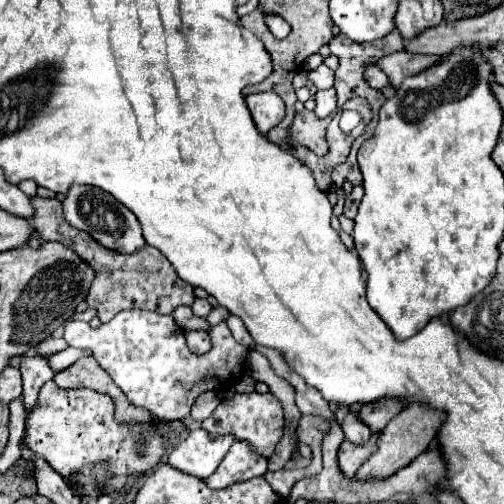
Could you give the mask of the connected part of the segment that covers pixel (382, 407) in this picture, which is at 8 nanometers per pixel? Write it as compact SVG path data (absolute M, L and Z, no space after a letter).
M381 400L381 402L373 402L373 404L365 404L361 406L361 410L357 412L357 418L369 426L369 430L375 434L375 432L381 432L387 422L399 414L403 410L403 402L397 402L397 400Z

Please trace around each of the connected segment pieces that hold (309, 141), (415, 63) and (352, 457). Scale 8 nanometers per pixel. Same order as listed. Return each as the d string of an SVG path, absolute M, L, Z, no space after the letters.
M299 112L295 116L295 122L291 126L291 138L297 144L311 148L315 154L327 154L327 146L317 146L317 140L323 142L325 140L325 128L333 116L327 118L317 118L315 112Z
M393 52L377 60L377 66L387 74L389 84L393 88L399 88L401 80L405 76L419 74L423 68L429 68L431 64L439 62L439 56L419 56L419 54L409 54L409 52Z
M373 436L369 440L369 444L365 444L363 448L355 448L355 444L341 442L339 452L337 452L337 460L339 460L339 470L343 476L353 476L357 472L357 468L363 464L363 460L367 460L367 456L371 456L371 452L375 452L377 438L379 436Z

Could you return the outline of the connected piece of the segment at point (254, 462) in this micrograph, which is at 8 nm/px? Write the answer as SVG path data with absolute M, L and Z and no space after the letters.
M233 442L227 456L221 460L219 468L205 480L207 488L219 490L237 482L251 480L255 476L263 476L267 472L267 460L255 456L247 444Z

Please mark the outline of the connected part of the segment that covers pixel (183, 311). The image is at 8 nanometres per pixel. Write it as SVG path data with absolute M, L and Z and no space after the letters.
M181 306L181 308L177 308L177 310L173 312L173 318L175 318L175 322L177 322L183 330L205 330L205 332L211 330L209 322L207 322L205 318L197 318L197 316L193 316L193 312L191 312L189 306Z

